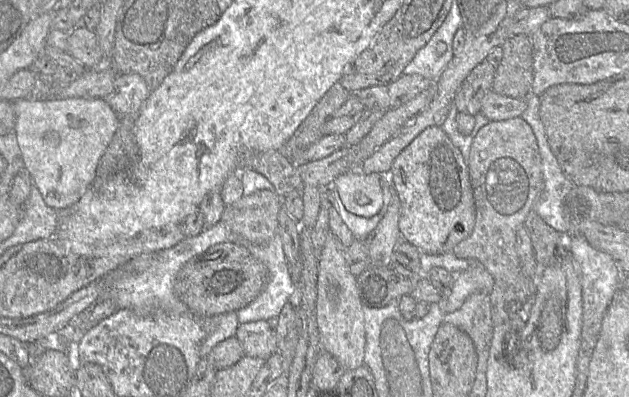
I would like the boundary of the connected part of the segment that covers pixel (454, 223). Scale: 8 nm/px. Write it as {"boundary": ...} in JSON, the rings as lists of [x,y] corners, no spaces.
{"boundary":[[[441,127],[426,128],[415,137],[395,158],[387,176],[400,201],[401,239],[420,253],[451,252],[472,233],[476,212],[467,164]]]}

